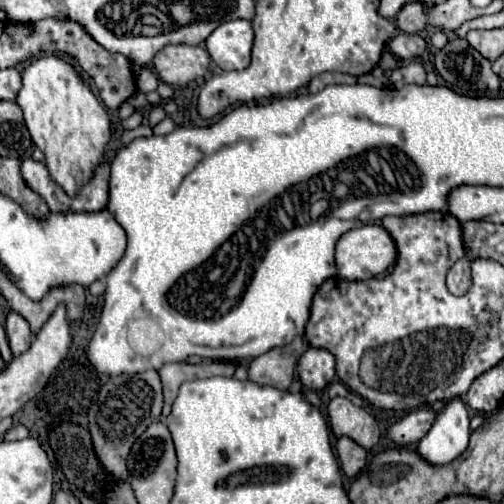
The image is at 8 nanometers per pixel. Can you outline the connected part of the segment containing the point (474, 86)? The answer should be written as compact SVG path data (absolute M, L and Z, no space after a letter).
M451 39L439 49L435 69L449 87L461 95L483 97L485 93L499 93L501 89L501 81L493 73L491 63L465 39Z

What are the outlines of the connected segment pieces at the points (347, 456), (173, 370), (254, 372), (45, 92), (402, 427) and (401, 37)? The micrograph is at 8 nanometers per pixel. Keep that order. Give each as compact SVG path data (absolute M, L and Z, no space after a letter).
M341 437L337 441L337 455L341 469L347 477L355 477L367 463L367 451L349 437Z
M207 361L199 365L189 365L189 363L165 363L159 369L159 377L163 383L163 397L165 403L173 403L177 397L177 391L181 383L193 381L193 379L205 379L205 377L233 377L235 365L229 361Z
M295 337L289 345L275 347L265 355L259 355L249 365L249 381L259 385L271 385L279 389L289 389L297 359L309 349L305 337Z
M41 55L27 61L21 77L23 85L15 103L23 109L31 139L45 153L51 177L69 195L75 195L93 177L95 167L105 159L105 145L111 135L107 111L75 67L61 57Z
M417 409L417 411L411 411L409 415L405 415L401 421L393 423L389 429L387 429L387 437L397 443L397 445L411 445L411 443L417 443L427 431L429 427L433 425L435 421L435 411L429 411L429 409Z
M397 33L391 43L389 43L389 51L397 57L401 57L403 61L411 61L423 55L427 43L421 35L409 35L409 33Z

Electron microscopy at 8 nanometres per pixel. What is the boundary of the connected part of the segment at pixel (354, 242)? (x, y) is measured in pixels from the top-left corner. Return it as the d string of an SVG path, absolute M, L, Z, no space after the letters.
M369 223L369 225L343 233L341 239L337 241L337 249L335 249L337 275L347 281L369 279L369 277L375 277L375 275L387 271L395 263L395 257L397 257L397 249L395 249L391 235L383 227Z

